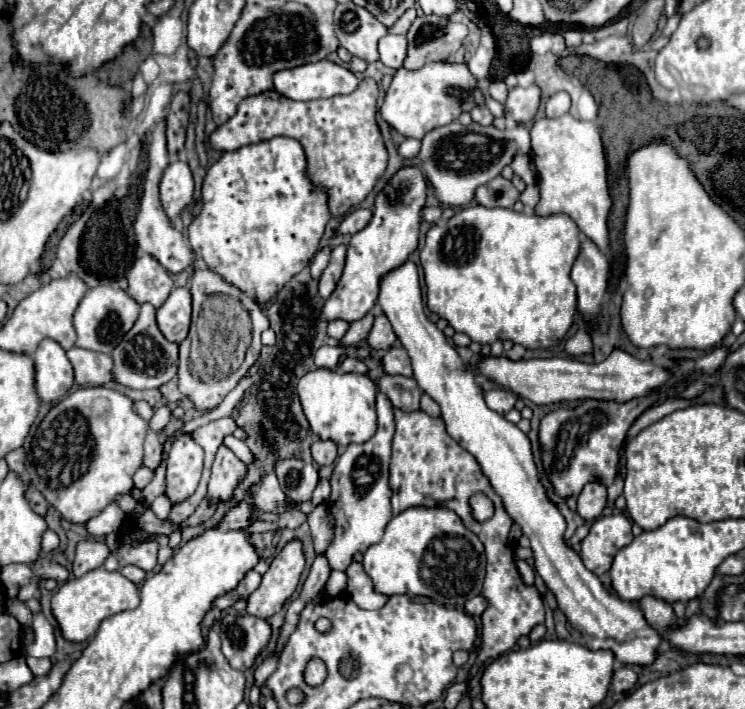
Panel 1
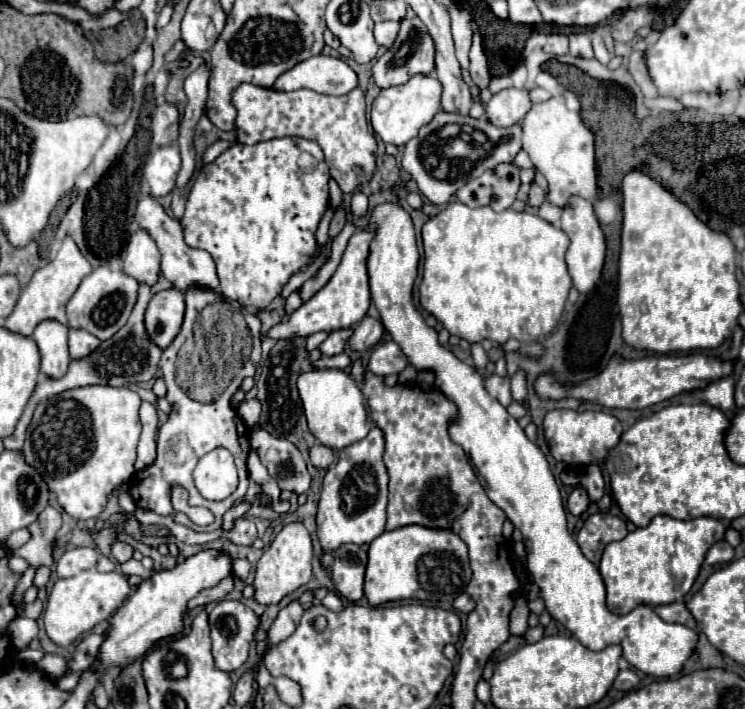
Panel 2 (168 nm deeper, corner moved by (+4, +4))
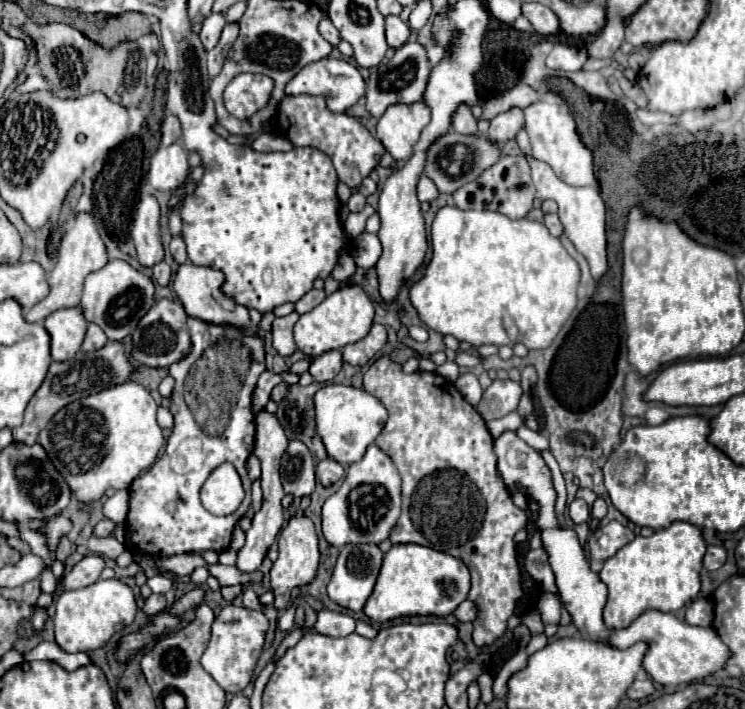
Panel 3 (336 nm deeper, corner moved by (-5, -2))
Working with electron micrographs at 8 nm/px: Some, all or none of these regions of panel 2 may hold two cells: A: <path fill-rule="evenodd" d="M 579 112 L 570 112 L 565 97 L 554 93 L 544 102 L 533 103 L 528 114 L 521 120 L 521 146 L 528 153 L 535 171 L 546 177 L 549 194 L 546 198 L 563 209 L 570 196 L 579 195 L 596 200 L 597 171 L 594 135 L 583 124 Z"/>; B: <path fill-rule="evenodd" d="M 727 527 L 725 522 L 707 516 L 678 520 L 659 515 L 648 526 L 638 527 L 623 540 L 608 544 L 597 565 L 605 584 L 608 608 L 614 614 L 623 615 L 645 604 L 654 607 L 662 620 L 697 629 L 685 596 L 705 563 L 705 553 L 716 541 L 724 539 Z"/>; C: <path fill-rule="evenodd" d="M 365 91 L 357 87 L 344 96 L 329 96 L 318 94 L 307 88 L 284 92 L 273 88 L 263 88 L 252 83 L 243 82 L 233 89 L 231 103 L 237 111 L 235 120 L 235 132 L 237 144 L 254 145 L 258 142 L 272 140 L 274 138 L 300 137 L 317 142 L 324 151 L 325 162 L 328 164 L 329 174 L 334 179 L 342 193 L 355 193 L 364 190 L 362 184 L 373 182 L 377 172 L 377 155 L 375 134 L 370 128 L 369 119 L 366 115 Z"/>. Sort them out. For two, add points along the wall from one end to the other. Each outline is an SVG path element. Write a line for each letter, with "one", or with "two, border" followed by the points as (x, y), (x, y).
A: one
B: two, border (684, 601), (663, 603), (655, 608)
C: one

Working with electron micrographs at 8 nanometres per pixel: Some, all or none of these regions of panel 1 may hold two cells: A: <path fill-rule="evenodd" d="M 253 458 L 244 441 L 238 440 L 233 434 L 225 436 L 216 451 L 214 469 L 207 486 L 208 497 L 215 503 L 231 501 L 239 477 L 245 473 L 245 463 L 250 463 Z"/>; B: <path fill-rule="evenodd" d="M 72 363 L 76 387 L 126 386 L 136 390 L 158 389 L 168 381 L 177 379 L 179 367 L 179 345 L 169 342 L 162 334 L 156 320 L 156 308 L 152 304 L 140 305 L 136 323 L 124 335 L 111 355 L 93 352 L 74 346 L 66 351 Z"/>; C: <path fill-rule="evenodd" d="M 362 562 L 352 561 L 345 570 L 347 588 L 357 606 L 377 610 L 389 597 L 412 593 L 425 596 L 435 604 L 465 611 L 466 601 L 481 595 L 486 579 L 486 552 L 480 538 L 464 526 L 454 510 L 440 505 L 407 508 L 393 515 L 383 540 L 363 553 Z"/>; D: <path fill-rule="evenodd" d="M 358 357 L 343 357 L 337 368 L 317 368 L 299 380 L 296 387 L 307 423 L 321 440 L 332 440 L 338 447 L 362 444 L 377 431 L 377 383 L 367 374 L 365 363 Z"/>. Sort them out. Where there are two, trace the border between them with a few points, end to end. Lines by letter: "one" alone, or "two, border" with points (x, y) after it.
A: two, border (222, 445), (225, 445), (245, 462)
B: two, border (111, 354), (113, 380), (115, 383)
C: two, border (361, 562), (363, 571), (371, 580), (373, 587), (380, 593), (389, 596)
D: two, border (336, 369), (345, 372), (366, 373)

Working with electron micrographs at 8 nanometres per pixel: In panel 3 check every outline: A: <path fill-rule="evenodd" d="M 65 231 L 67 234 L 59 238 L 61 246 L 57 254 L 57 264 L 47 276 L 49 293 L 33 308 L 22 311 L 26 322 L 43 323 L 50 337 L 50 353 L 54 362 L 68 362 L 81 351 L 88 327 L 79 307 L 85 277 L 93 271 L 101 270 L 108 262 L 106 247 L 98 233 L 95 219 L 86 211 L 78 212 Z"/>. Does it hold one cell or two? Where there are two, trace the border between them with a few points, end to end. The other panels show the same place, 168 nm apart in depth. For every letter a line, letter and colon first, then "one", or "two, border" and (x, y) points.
A: two, border (78, 307), (64, 307), (54, 310), (41, 322)

